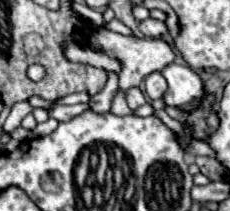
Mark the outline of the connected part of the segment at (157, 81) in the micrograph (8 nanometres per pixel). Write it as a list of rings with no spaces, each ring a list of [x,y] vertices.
[[[152,72],[148,78],[146,78],[146,94],[150,96],[150,100],[158,100],[162,98],[166,92],[166,80],[160,72]]]

